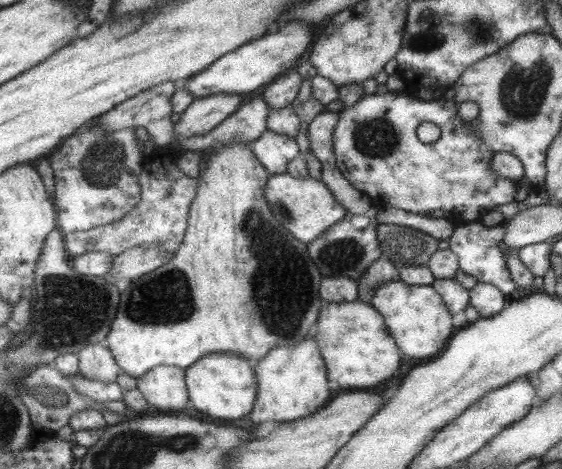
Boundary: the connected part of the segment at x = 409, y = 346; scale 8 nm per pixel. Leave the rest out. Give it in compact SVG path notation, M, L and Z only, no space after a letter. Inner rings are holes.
M402 281L385 282L376 288L369 304L385 318L389 334L395 338L399 350L413 358L440 354L456 331L453 315L432 286L412 286Z

